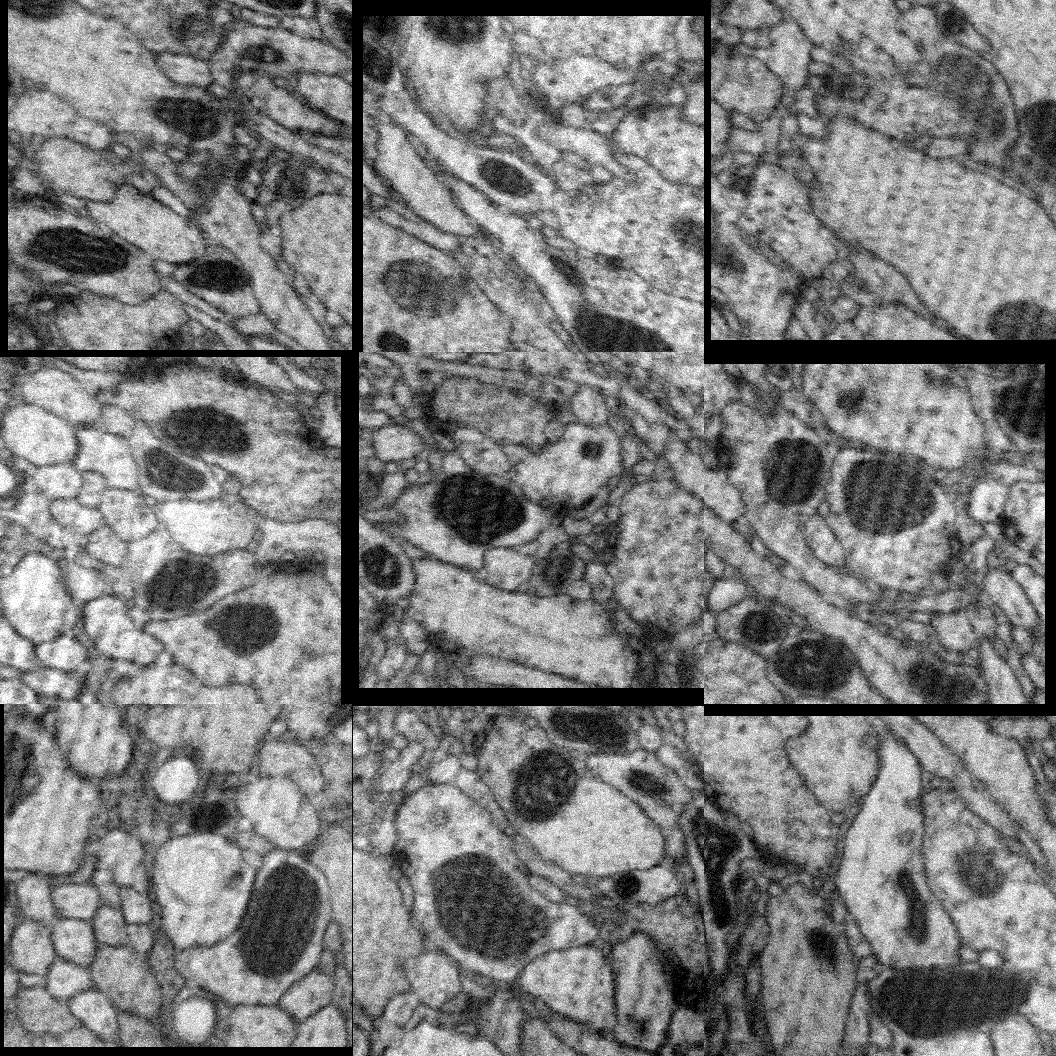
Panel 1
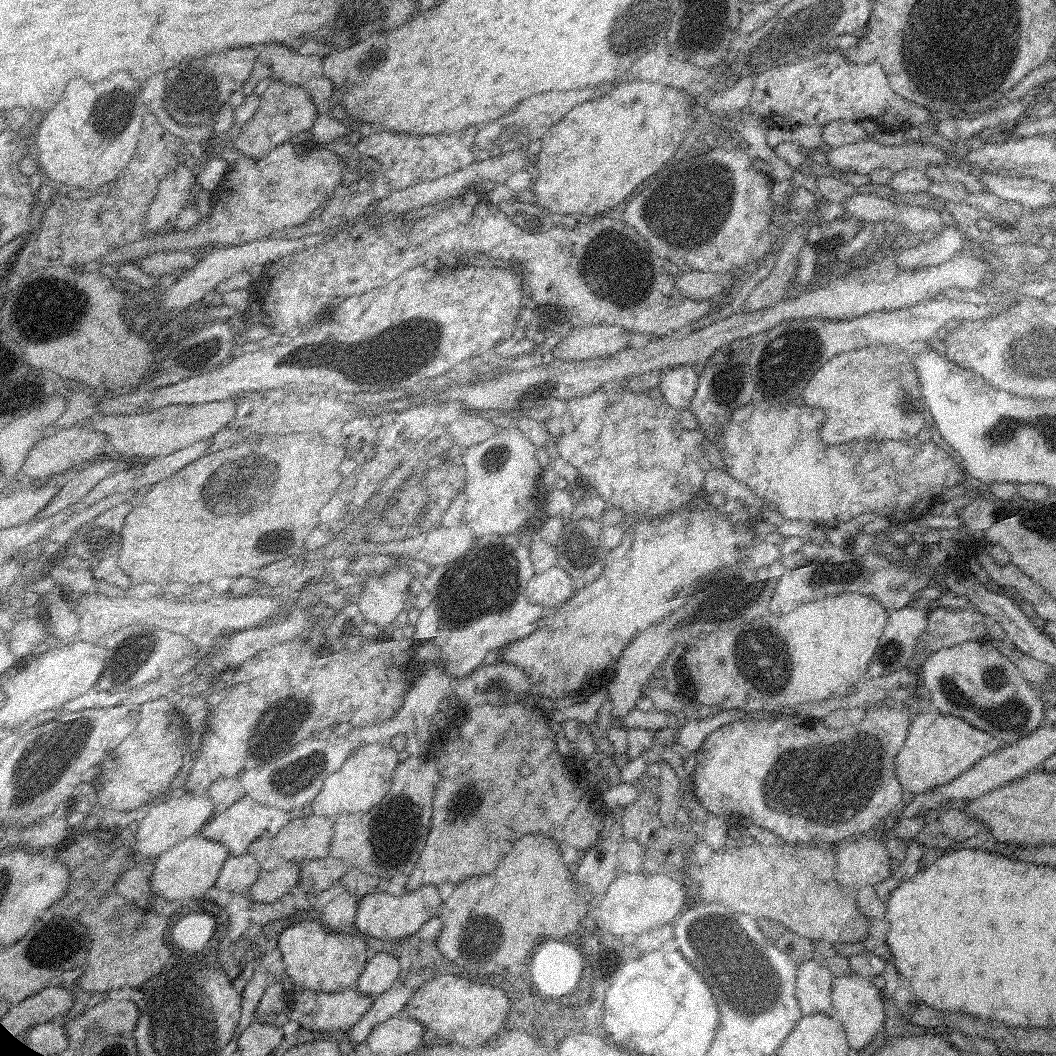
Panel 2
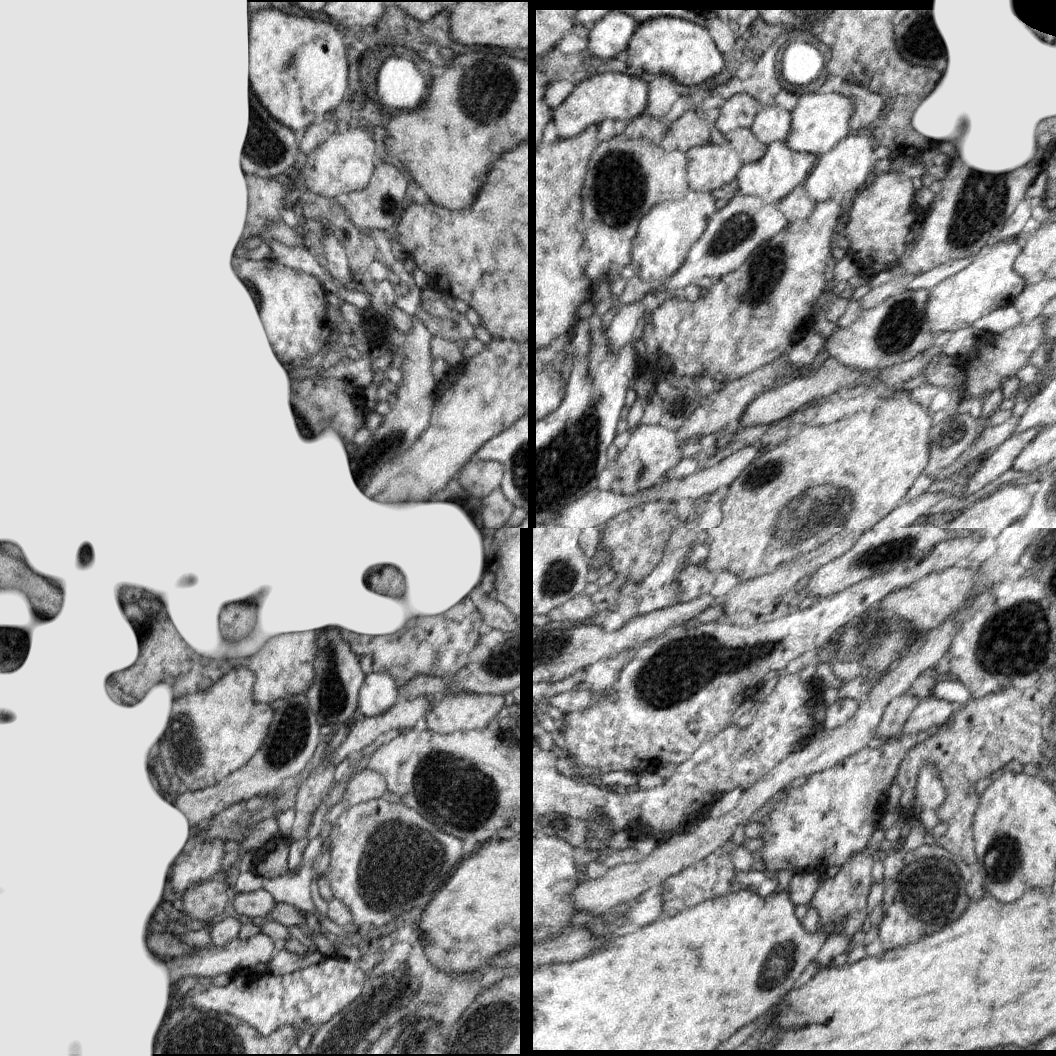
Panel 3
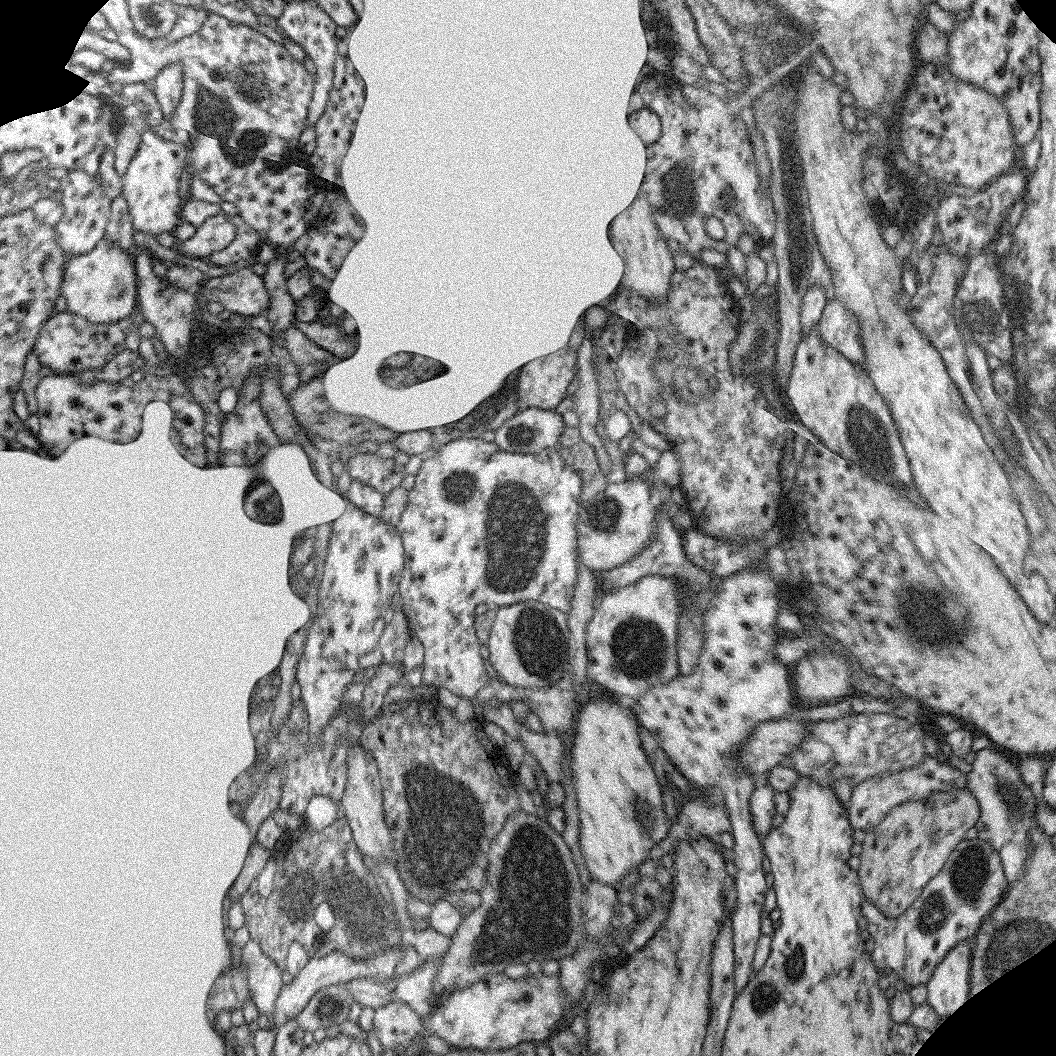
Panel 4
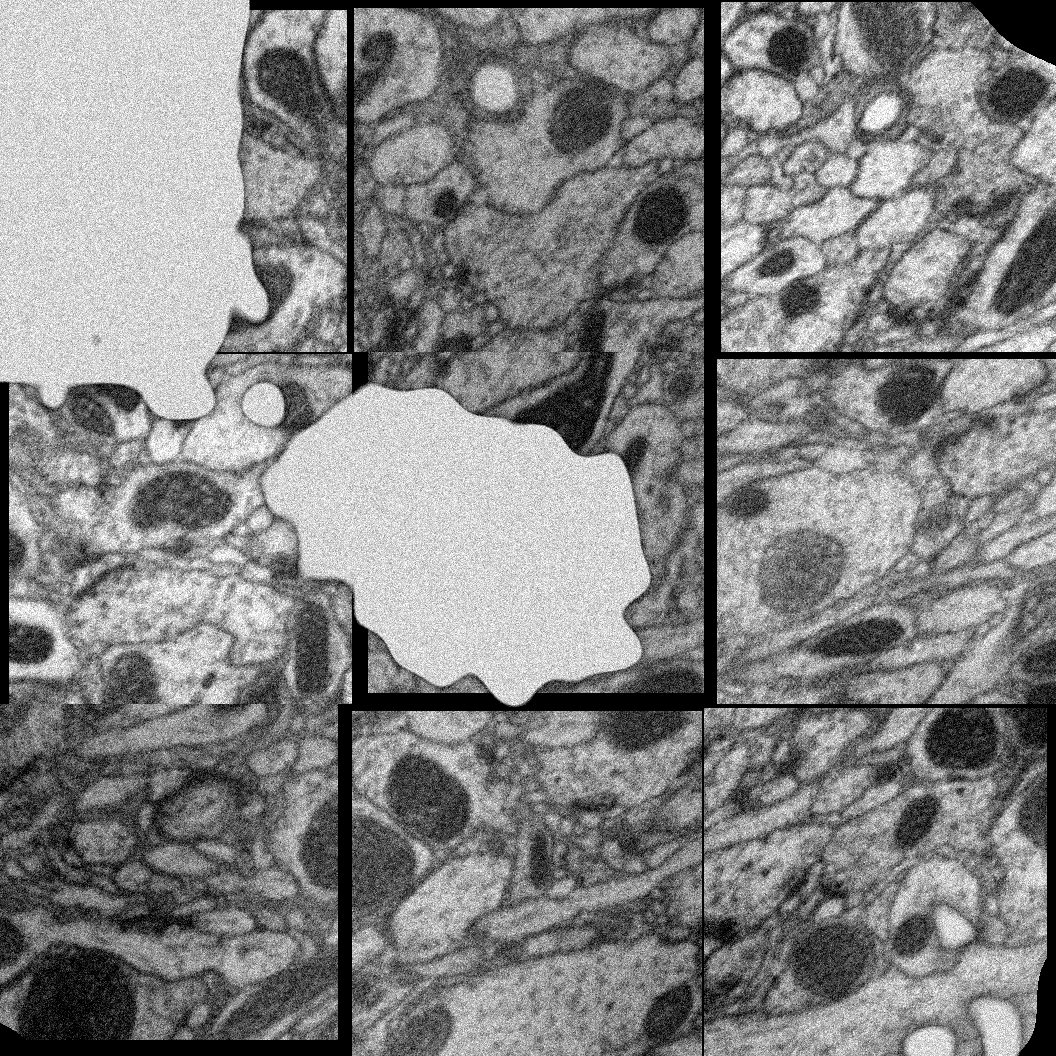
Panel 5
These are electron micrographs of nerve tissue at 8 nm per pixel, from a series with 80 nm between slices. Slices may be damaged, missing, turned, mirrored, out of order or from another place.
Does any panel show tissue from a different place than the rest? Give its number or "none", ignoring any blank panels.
4

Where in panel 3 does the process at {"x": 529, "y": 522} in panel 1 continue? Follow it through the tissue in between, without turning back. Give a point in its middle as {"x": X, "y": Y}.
{"x": 557, "y": 460}

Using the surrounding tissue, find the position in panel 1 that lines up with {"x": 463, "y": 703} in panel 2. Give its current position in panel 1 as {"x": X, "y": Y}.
{"x": 327, "y": 570}

